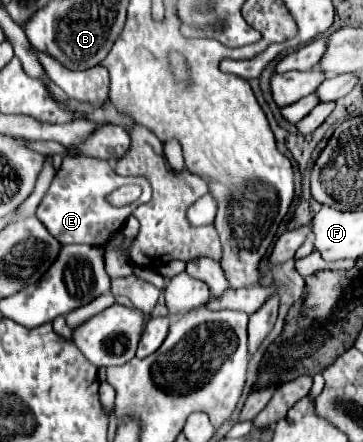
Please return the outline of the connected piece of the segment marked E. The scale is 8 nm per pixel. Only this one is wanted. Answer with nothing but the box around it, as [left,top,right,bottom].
[37,155,151,247]

